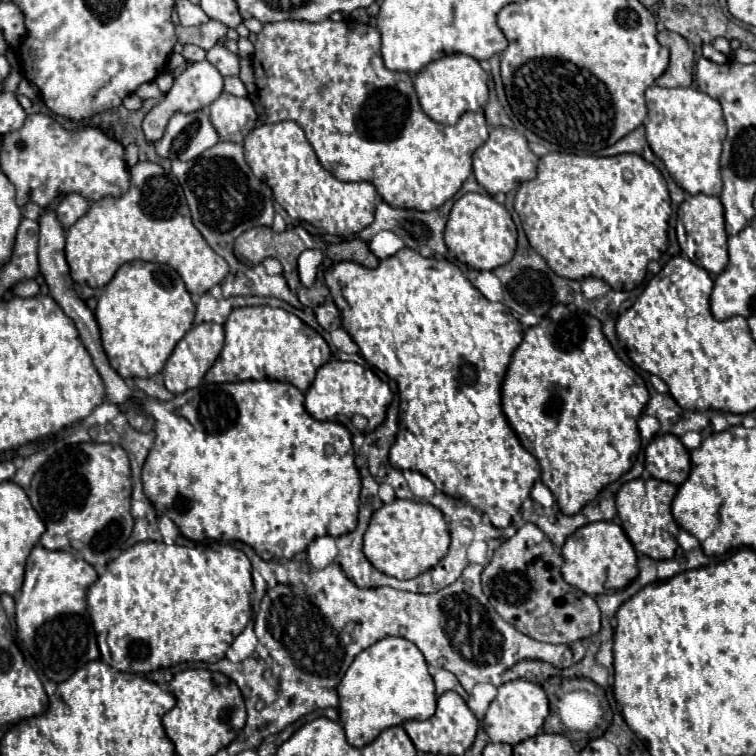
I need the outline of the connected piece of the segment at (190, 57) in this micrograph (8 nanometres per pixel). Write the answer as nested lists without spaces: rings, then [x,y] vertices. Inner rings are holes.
[[[185,44],[181,54],[183,54],[183,58],[185,58],[187,62],[201,62],[201,60],[205,60],[207,50],[203,50],[203,48],[195,46],[195,44]]]

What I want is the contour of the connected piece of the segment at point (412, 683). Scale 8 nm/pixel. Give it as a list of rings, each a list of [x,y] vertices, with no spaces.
[[[381,638],[359,656],[345,672],[339,688],[339,722],[347,734],[347,742],[361,748],[373,742],[379,732],[399,726],[407,720],[427,720],[435,714],[435,684],[427,672],[421,650],[405,638]]]

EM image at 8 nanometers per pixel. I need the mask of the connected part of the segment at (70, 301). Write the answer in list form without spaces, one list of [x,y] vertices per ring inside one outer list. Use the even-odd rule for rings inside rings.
[[[45,210],[39,218],[39,226],[41,226],[41,238],[39,238],[39,266],[41,266],[41,272],[47,280],[47,286],[51,290],[51,296],[55,298],[57,304],[61,304],[63,312],[67,312],[67,316],[73,318],[73,322],[77,324],[77,330],[79,330],[79,336],[87,348],[87,352],[91,354],[93,358],[93,364],[97,368],[97,372],[101,374],[101,380],[105,384],[105,398],[109,404],[115,404],[115,406],[123,406],[123,404],[135,404],[137,408],[141,408],[141,412],[145,412],[147,416],[153,416],[155,418],[155,442],[153,442],[153,448],[145,460],[145,466],[143,466],[143,492],[145,496],[151,500],[151,504],[155,506],[157,514],[165,514],[169,516],[177,528],[181,530],[181,534],[189,540],[195,540],[195,542],[201,542],[205,538],[215,538],[215,540],[241,540],[245,544],[249,544],[263,560],[273,560],[273,558],[293,558],[297,552],[303,552],[309,542],[313,538],[319,538],[319,536],[341,536],[341,534],[347,534],[351,532],[355,526],[357,526],[357,506],[359,506],[359,490],[361,490],[361,480],[359,480],[359,470],[355,468],[353,460],[355,460],[355,452],[353,452],[353,446],[351,446],[351,432],[339,424],[339,422],[321,422],[321,420],[315,420],[307,414],[307,410],[303,408],[303,392],[297,390],[293,384],[287,384],[287,382],[279,382],[279,380],[261,380],[261,382],[255,382],[255,380],[247,380],[247,382],[233,382],[233,384],[209,384],[209,390],[199,386],[197,390],[193,390],[193,404],[197,402],[197,408],[201,408],[201,424],[203,424],[203,430],[197,430],[195,426],[191,426],[189,420],[185,420],[183,416],[175,414],[173,412],[173,406],[181,406],[185,402],[189,402],[191,398],[187,394],[191,392],[185,392],[181,396],[177,396],[177,402],[175,398],[171,402],[151,402],[151,400],[141,400],[133,394],[133,390],[125,384],[125,380],[111,368],[105,352],[103,352],[103,346],[101,346],[101,336],[99,336],[99,324],[93,316],[93,312],[85,306],[83,300],[79,300],[73,292],[73,280],[69,276],[69,266],[65,262],[65,230],[61,226],[61,222],[57,220],[57,214],[53,210]]]

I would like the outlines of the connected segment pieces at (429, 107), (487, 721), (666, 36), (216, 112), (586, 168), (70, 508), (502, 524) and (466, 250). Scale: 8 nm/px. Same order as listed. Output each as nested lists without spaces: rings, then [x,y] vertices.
[[[447,54],[429,62],[415,74],[415,92],[423,112],[439,124],[455,124],[467,110],[479,110],[487,104],[487,72],[479,62],[465,54]]]
[[[513,680],[497,688],[497,698],[491,702],[483,718],[483,726],[491,742],[507,742],[515,746],[535,736],[539,728],[543,726],[547,714],[549,714],[549,702],[547,702],[547,694],[541,685],[529,682],[529,680]]]
[[[661,30],[657,34],[657,40],[661,46],[669,48],[671,62],[669,68],[657,78],[657,86],[665,88],[677,88],[677,86],[691,86],[693,82],[694,51],[689,42],[669,30]]]
[[[223,92],[211,106],[209,118],[217,134],[225,142],[243,142],[243,138],[255,128],[257,112],[249,98],[239,98]]]
[[[549,152],[547,156],[539,158],[539,166],[537,166],[537,176],[533,180],[527,180],[519,186],[517,196],[515,196],[515,212],[521,218],[523,230],[527,234],[527,240],[531,244],[531,248],[543,256],[543,260],[547,260],[549,268],[563,278],[571,278],[571,280],[581,280],[587,276],[593,278],[601,278],[605,280],[613,290],[633,290],[635,286],[639,286],[645,278],[647,272],[647,264],[651,260],[657,260],[665,250],[667,250],[667,220],[671,216],[671,198],[669,198],[669,190],[667,190],[667,182],[661,176],[661,172],[649,164],[643,156],[639,154],[619,154],[619,156],[609,156],[609,158],[599,158],[599,156],[579,156],[579,154],[563,154],[563,152]]]
[[[75,444],[59,448],[33,476],[27,492],[39,518],[45,522],[47,530],[41,536],[41,546],[47,550],[67,550],[89,564],[107,564],[121,550],[125,540],[133,530],[131,506],[131,470],[127,452],[119,444]]]
[[[403,248],[399,250],[395,256],[389,256],[385,260],[379,262],[377,268],[365,268],[361,264],[355,262],[337,262],[331,270],[325,272],[325,282],[329,286],[329,292],[333,296],[333,302],[337,304],[339,312],[341,312],[341,320],[343,320],[343,328],[349,332],[349,336],[353,338],[353,342],[359,346],[361,356],[375,368],[379,368],[381,372],[385,372],[391,380],[397,382],[399,386],[399,398],[401,398],[401,408],[399,408],[399,432],[395,438],[395,444],[391,446],[389,452],[389,462],[393,468],[399,470],[415,470],[425,474],[439,492],[457,498],[465,504],[471,504],[473,508],[481,510],[483,514],[487,514],[487,518],[491,520],[491,524],[495,528],[507,528],[511,526],[513,516],[519,512],[523,500],[529,496],[531,492],[531,484],[535,484],[535,480],[539,478],[541,470],[539,470],[539,462],[535,460],[533,454],[529,454],[517,434],[513,432],[513,428],[509,426],[503,410],[501,410],[501,382],[503,376],[507,372],[507,366],[511,362],[511,356],[515,352],[515,348],[521,344],[523,340],[523,326],[519,324],[517,316],[501,302],[489,302],[469,280],[467,276],[461,272],[461,268],[457,268],[455,264],[447,262],[447,260],[439,260],[439,258],[423,258],[419,252],[411,250],[411,248]]]
[[[467,192],[451,208],[445,226],[445,244],[459,262],[475,270],[493,270],[501,264],[507,264],[507,260],[511,260],[511,256],[515,254],[517,228],[503,204],[495,202],[487,194]]]

